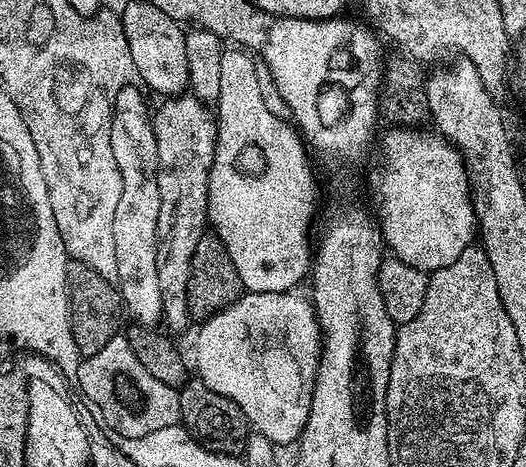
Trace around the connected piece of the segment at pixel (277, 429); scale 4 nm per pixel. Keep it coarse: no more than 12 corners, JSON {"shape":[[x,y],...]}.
{"shape":[[242,293],[200,323],[196,377],[278,446],[311,412],[308,297]]}

